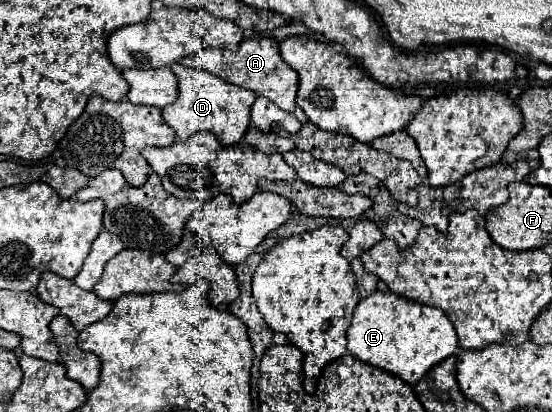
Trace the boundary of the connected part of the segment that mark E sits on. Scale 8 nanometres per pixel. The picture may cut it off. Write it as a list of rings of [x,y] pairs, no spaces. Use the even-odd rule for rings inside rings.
[[[375,291],[355,307],[347,329],[347,349],[357,361],[381,367],[401,377],[405,383],[415,385],[427,369],[457,353],[457,337],[453,333],[453,323],[441,309],[403,299],[391,291]]]

